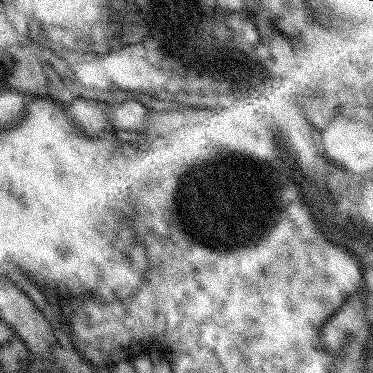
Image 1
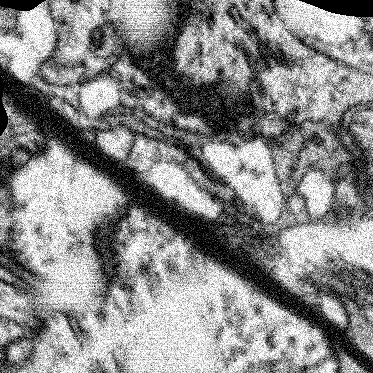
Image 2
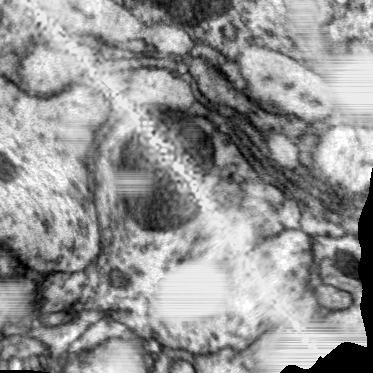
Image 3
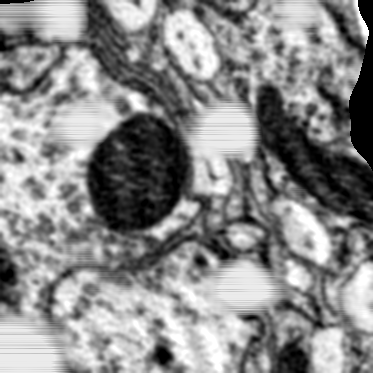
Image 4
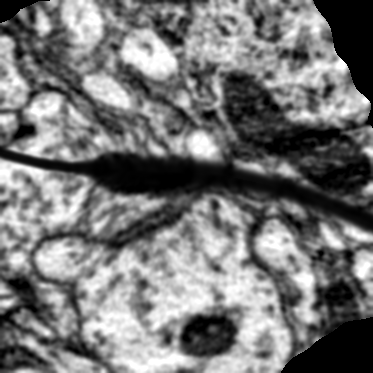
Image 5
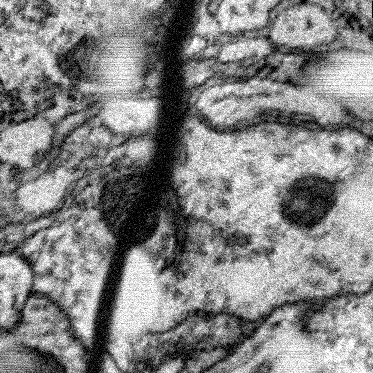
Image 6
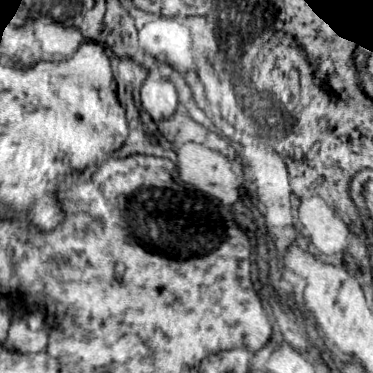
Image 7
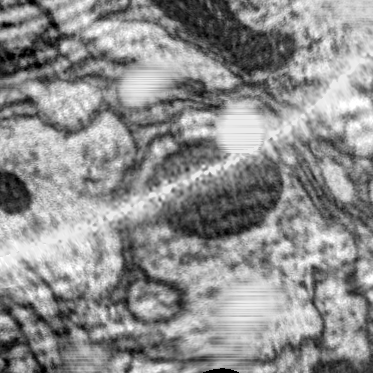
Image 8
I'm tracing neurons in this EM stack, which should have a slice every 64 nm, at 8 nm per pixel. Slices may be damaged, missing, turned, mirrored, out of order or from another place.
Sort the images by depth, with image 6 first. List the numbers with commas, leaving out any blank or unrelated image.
6, 5, 8, 3, 4, 1, 7, 2

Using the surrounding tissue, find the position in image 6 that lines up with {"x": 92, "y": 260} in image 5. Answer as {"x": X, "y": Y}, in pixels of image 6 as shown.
{"x": 183, "y": 281}

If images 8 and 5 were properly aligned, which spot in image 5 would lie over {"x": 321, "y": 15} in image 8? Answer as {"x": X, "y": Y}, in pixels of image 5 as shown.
{"x": 256, "y": 49}

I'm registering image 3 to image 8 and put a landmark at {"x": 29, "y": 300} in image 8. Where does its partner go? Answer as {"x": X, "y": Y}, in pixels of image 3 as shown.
{"x": 2, "y": 277}

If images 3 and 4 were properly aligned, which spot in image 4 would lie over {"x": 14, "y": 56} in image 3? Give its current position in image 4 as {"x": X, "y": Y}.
{"x": 264, "y": 315}

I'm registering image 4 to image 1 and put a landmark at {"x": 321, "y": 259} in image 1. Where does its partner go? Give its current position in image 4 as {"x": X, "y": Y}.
{"x": 88, "y": 83}

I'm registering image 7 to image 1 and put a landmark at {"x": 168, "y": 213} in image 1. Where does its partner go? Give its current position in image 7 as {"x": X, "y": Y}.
{"x": 115, "y": 202}

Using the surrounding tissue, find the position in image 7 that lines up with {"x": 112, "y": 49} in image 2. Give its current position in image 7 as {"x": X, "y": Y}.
{"x": 197, "y": 1}

